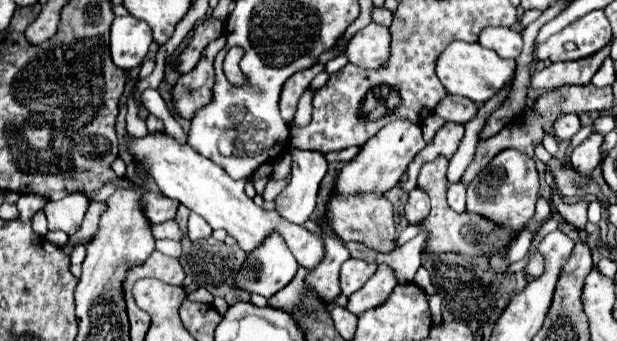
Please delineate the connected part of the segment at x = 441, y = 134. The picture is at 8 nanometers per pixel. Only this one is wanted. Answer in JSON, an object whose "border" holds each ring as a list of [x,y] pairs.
{"border":[[[445,123],[443,129],[437,131],[435,139],[423,149],[423,153],[419,153],[415,157],[415,161],[409,165],[407,169],[408,179],[407,181],[401,183],[401,188],[410,192],[417,185],[417,176],[419,174],[419,169],[423,163],[427,161],[433,161],[437,155],[445,155],[447,159],[451,159],[459,147],[459,141],[463,137],[463,125],[451,125],[451,123]]]}

